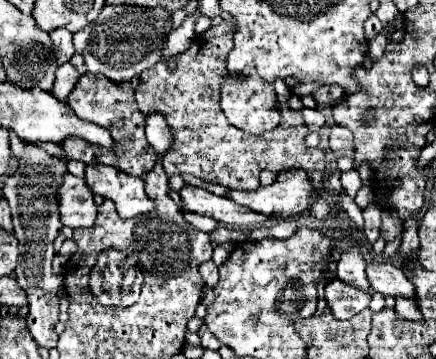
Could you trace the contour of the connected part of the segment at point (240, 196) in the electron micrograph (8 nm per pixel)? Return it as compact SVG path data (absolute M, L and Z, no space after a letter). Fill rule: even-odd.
M289 170L279 172L277 182L267 188L257 188L253 192L229 190L227 198L265 216L289 218L295 214L303 214L311 206L311 192L313 186L309 186L307 172Z

